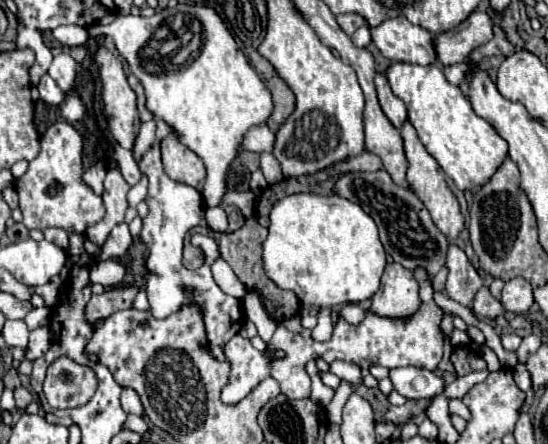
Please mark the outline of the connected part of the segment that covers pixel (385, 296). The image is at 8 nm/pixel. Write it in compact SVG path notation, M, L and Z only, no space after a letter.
M390 263L382 275L382 283L380 289L374 293L372 297L372 307L370 311L380 315L380 317L388 317L388 319L410 319L422 305L420 295L418 295L420 283L416 281L414 273L398 263Z

